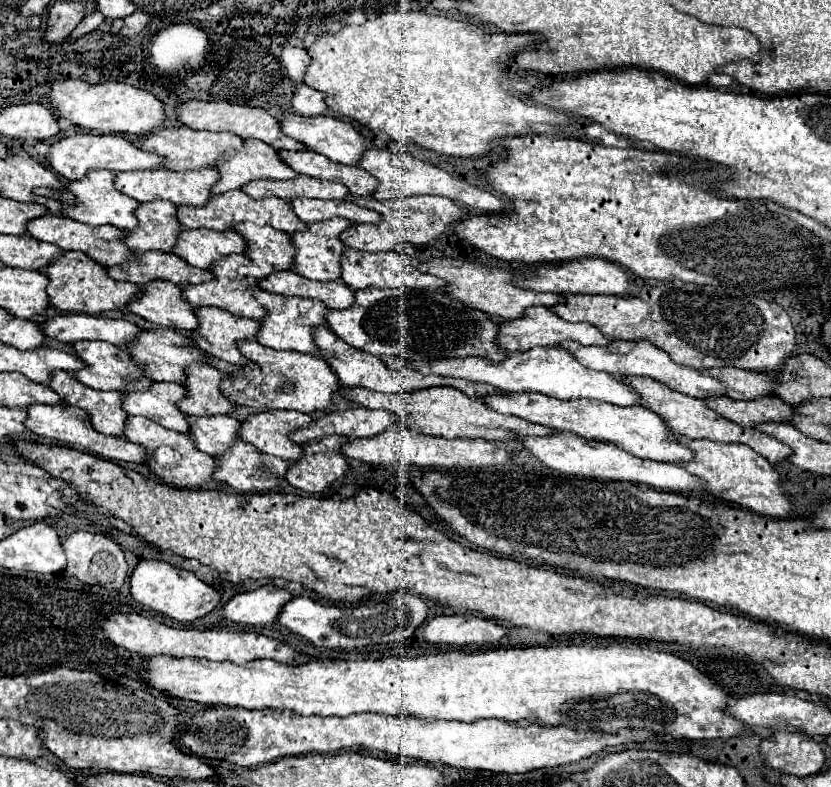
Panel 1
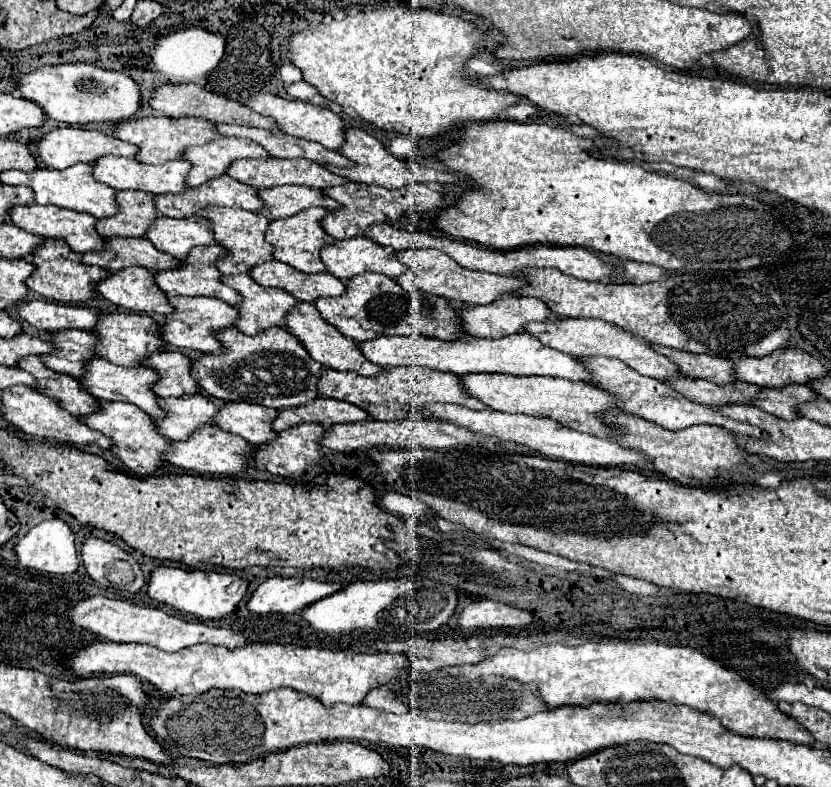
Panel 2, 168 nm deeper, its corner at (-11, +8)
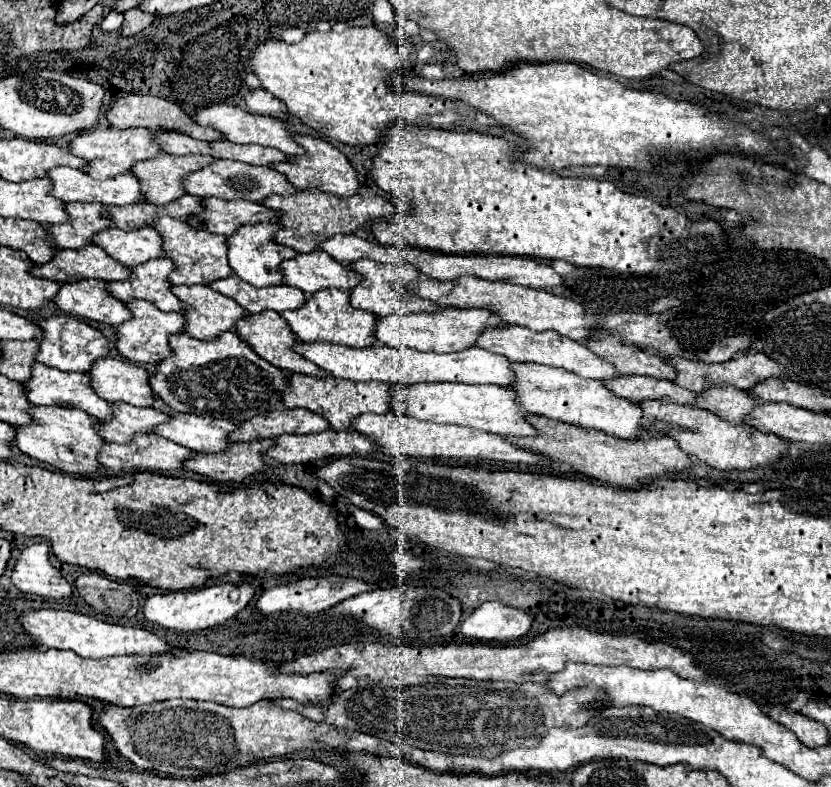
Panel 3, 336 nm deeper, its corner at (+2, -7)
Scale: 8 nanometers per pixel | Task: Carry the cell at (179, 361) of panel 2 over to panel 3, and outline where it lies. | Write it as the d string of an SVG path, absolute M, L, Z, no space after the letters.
M101 358L89 370L89 384L93 392L109 402L127 402L131 406L151 406L153 390L149 388L149 374L131 362L117 358Z

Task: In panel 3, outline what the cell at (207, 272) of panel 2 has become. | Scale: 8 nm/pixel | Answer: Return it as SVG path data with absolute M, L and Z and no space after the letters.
M169 258L147 260L129 270L131 270L131 276L127 280L107 282L107 292L111 296L123 302L133 298L143 298L165 312L169 310L181 312L181 308L185 308L185 304L181 304L181 300L177 300L169 292L171 286L167 284L167 276L173 270L173 262Z

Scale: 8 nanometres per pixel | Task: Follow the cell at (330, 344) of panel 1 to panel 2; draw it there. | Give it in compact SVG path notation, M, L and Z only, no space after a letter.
M298 303L298 307L294 307L290 311L290 317L286 319L286 329L290 333L294 333L302 341L302 345L308 349L310 357L316 359L318 363L322 363L324 367L330 367L330 369L336 369L336 371L356 371L358 375L380 375L384 371L384 367L378 367L376 363L372 363L364 357L358 343L344 337L334 325L328 325L320 317L318 309L312 303Z

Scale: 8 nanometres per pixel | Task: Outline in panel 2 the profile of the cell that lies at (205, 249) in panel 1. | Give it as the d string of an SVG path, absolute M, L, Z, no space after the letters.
M158 217L158 221L154 221L154 229L150 229L146 237L158 249L174 255L180 261L184 261L194 247L216 243L212 225L204 217Z

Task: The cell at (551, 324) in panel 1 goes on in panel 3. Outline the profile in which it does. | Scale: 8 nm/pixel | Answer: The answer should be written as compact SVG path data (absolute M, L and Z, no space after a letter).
M437 308L437 312L411 312L411 314L389 314L377 320L375 340L393 348L413 348L419 352L459 352L471 348L477 336L487 328L507 326L499 316L487 312L485 308Z

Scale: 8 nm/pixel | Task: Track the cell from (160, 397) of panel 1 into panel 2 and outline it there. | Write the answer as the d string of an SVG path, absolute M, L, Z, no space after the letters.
M96 359L90 361L90 365L86 365L86 375L80 377L82 387L86 387L86 391L94 393L94 397L102 399L102 401L124 401L124 403L134 403L138 405L142 411L150 413L156 419L166 417L166 411L158 405L158 395L154 393L154 385L158 383L158 373L154 369L146 369L146 367L120 367L110 363L108 359Z

